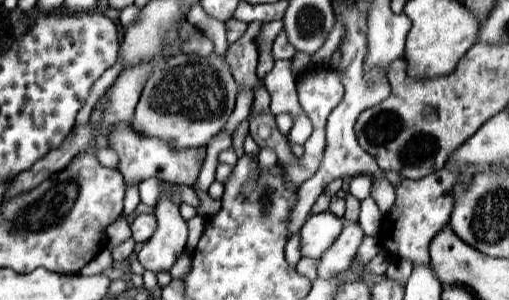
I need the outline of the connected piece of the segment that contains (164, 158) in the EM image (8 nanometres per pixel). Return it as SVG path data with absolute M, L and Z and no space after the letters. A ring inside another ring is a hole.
M115 125L115 131L111 131L111 149L117 151L119 155L119 171L123 173L127 185L133 183L141 183L143 179L149 177L157 177L165 183L171 185L193 185L199 177L199 169L201 169L201 161L205 159L203 149L187 149L187 151L173 151L165 141L161 139L149 139L149 137L141 137L137 135L131 125Z

